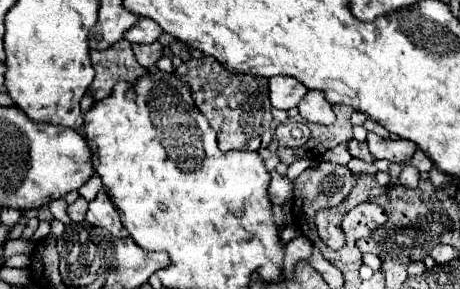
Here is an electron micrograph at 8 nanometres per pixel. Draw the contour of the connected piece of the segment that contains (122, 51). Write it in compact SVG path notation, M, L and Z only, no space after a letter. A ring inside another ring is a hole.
M118 41L110 49L92 51L90 53L92 65L96 69L96 77L92 81L92 95L94 99L104 99L110 95L116 81L134 83L140 75L144 75L144 67L138 65L132 53L132 45L128 41Z

